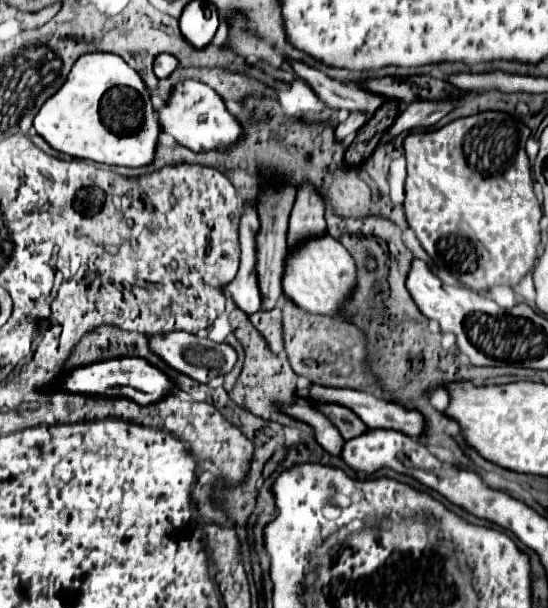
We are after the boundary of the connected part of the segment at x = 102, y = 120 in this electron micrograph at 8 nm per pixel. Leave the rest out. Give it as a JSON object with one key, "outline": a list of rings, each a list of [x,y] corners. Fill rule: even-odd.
{"outline":[[[92,52],[78,58],[62,88],[36,114],[34,128],[54,150],[72,158],[142,168],[150,166],[156,156],[158,136],[162,132],[156,114],[148,88],[136,70],[118,54]]]}

